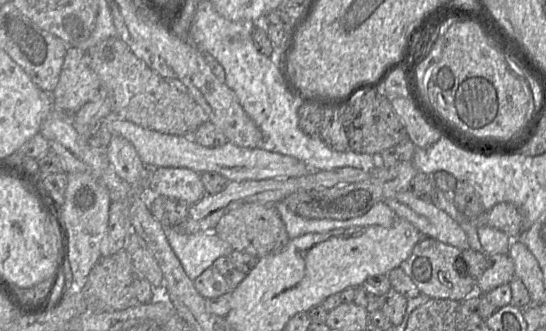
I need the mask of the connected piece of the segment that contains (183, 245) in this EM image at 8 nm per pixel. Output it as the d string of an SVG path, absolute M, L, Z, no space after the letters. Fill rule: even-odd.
M175 227L164 228L169 246L179 260L188 278L194 281L203 271L211 268L214 261L230 256L231 246L209 233L182 234Z

